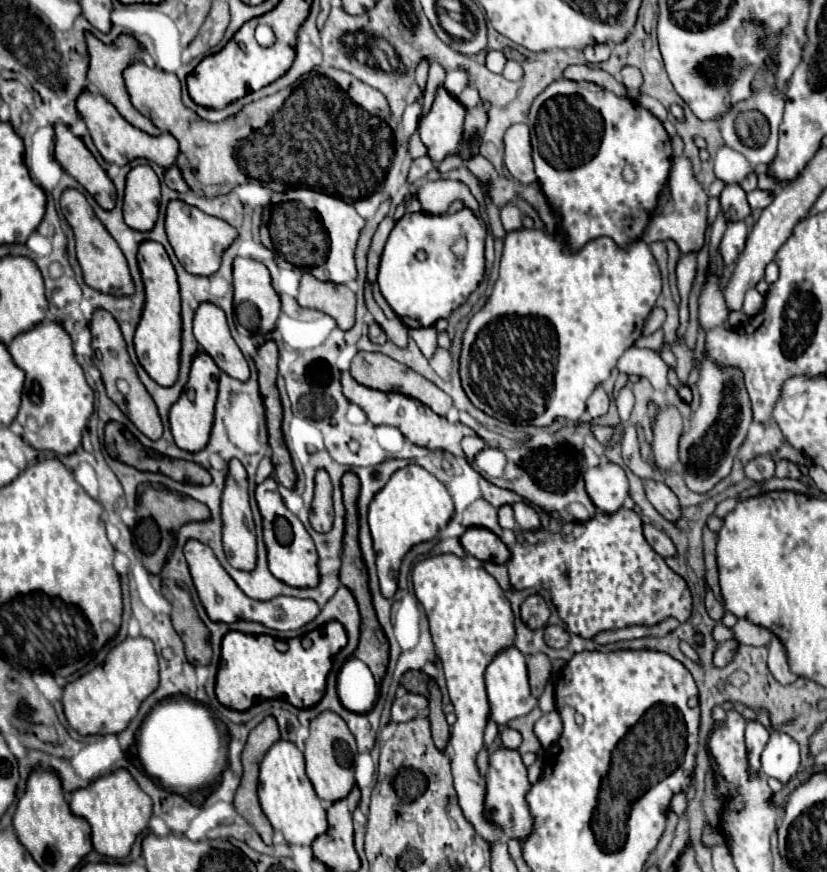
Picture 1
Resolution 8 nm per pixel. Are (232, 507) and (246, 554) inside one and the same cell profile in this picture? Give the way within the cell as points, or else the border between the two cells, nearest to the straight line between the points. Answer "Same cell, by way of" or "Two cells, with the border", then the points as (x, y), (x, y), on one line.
Same cell, by way of (238, 531)

